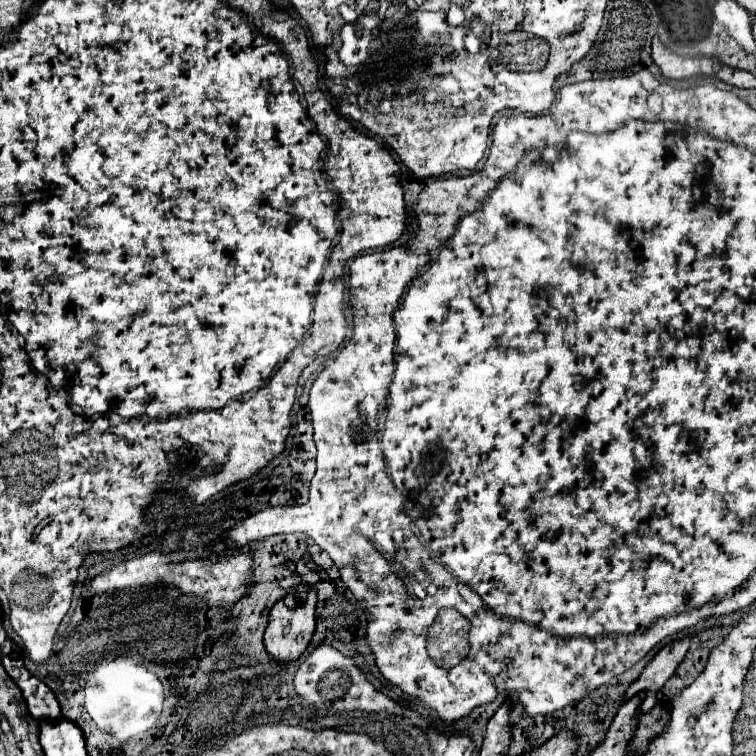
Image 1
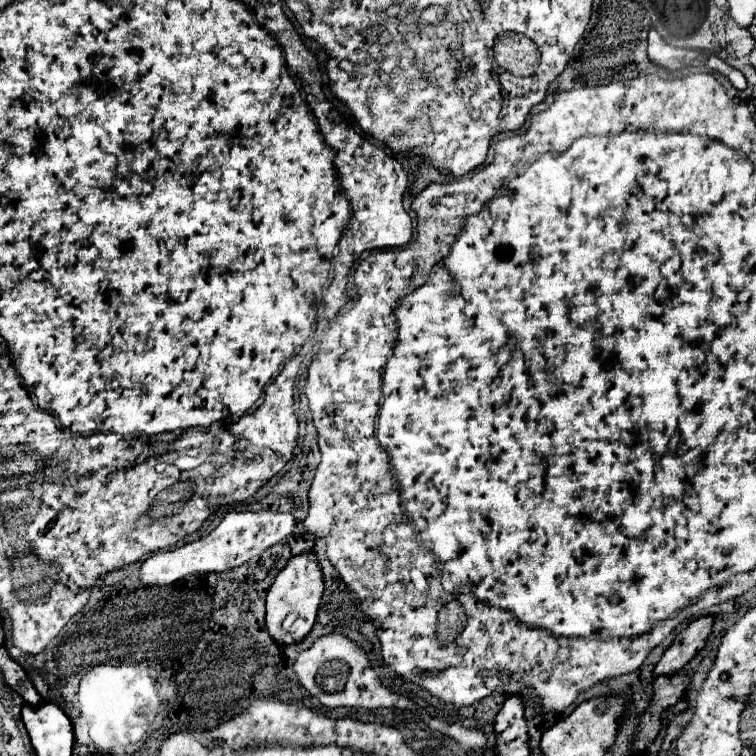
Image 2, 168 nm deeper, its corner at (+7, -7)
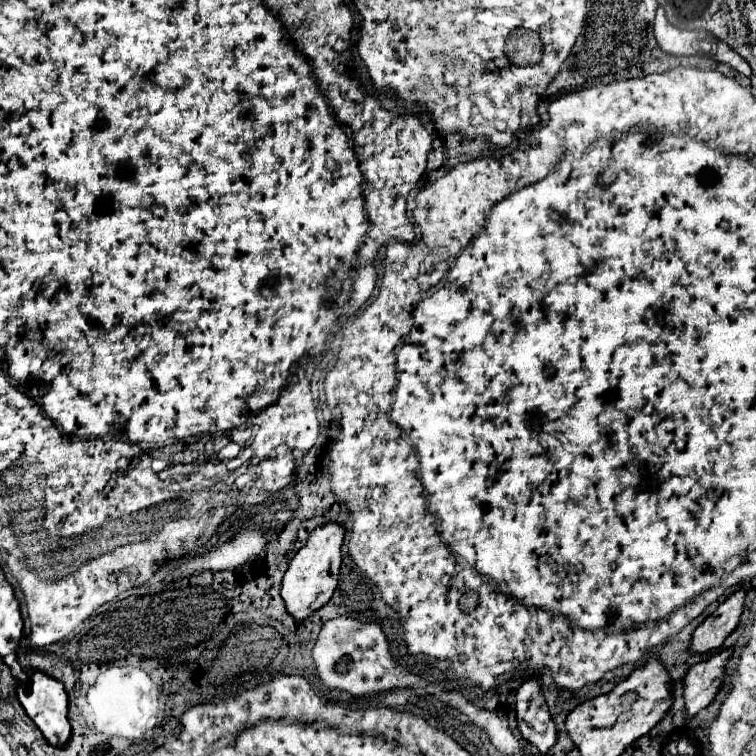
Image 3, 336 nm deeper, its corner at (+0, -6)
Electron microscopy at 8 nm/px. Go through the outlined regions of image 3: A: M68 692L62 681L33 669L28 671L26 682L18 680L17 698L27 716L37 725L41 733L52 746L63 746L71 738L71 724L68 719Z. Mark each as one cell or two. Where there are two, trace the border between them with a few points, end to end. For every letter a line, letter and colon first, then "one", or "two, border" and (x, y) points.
A: one

